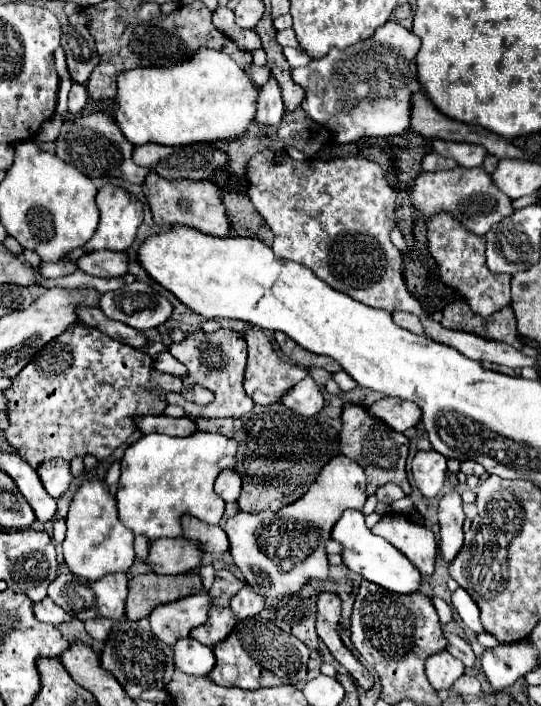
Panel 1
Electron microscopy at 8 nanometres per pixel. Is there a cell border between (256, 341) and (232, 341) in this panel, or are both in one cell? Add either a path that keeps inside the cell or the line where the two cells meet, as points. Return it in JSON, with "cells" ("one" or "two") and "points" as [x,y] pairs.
{"cells":"two","points":[[244,336],[247,342],[248,363],[245,371],[243,387],[245,388],[247,395],[249,395],[249,397],[253,399],[254,404]]}

